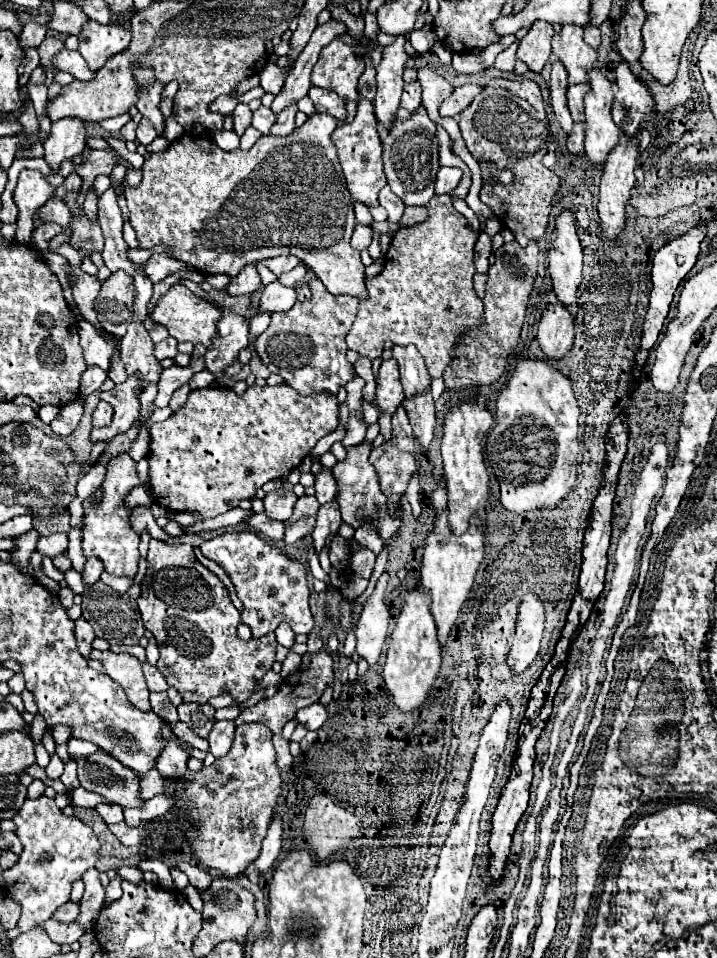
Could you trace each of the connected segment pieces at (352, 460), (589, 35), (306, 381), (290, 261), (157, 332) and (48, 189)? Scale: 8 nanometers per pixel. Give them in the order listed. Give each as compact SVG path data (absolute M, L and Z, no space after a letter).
M364 440L360 442L358 446L352 446L348 448L348 456L346 460L338 462L332 470L332 474L336 476L338 480L338 490L340 490L340 496L338 496L338 504L340 504L340 512L342 512L342 520L346 524L350 524L354 530L360 528L364 522L372 524L374 530L378 530L382 542L386 546L390 546L398 534L400 534L400 526L402 526L402 516L404 516L404 510L402 510L402 498L396 498L392 500L392 504L396 506L396 514L392 516L388 512L388 496L380 490L380 484L378 484L378 474L374 470L374 466L370 464L368 456L372 452L372 442Z
M586 24L584 26L584 42L590 44L592 48L598 48L600 46L600 28L592 26L592 24Z
M312 278L308 282L312 296L304 302L296 302L290 310L272 314L272 322L264 334L254 342L254 350L262 364L272 372L282 376L282 380L292 386L300 396L310 396L318 392L338 394L338 390L354 376L352 364L346 360L346 334L354 322L358 310L358 298L340 294L334 296L326 286Z
M276 256L276 258L268 258L268 260L264 260L264 264L266 264L276 276L280 276L280 274L290 272L292 268L296 268L296 266L300 264L300 260L294 258L294 256Z
M146 320L144 324L146 324L146 330L148 330L148 334L150 334L150 338L152 338L152 342L154 342L154 344L158 344L158 342L162 342L162 340L166 340L166 338L168 338L168 332L166 332L166 328L164 328L164 326L154 324L152 320Z
M22 170L18 178L18 186L14 190L14 202L20 210L20 218L16 222L16 240L20 246L30 244L34 220L32 216L40 206L44 206L54 196L54 186L46 182L46 178L38 170Z

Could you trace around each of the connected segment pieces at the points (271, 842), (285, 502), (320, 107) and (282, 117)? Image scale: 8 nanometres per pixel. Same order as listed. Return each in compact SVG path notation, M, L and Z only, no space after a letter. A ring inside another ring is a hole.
M276 814L270 828L268 828L268 834L262 842L262 852L260 852L260 858L256 858L256 862L246 870L246 876L252 874L254 870L258 872L266 872L268 868L272 868L274 860L278 858L280 854L280 846L282 846L282 820L280 816Z
M286 488L274 490L274 492L266 494L266 498L264 498L266 514L268 514L272 520L286 522L286 520L292 516L292 512L294 512L296 500L298 500L298 496L296 496L292 490L286 490Z
M312 86L308 96L314 102L318 112L328 112L334 118L338 118L338 122L346 120L346 100L340 98L336 92L328 92L328 90L320 90L320 88Z
M290 102L284 110L280 110L278 112L278 120L276 120L276 126L272 126L272 134L274 136L286 136L286 134L290 134L296 126L294 126L294 116L296 116L296 112L298 112L298 106L296 106L296 102Z

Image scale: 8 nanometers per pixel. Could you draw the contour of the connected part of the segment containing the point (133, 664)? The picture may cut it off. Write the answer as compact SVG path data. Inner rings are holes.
M93 649L89 658L100 660L104 666L104 672L114 678L124 690L130 702L148 712L150 710L150 700L148 700L148 688L146 680L142 674L142 664L130 656L130 654L114 654L114 652L102 652Z

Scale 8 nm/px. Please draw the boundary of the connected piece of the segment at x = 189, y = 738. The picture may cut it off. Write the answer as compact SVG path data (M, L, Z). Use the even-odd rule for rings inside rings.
M176 722L176 724L172 724L170 728L172 728L172 732L176 734L176 738L180 738L182 742L188 742L188 744L192 744L192 746L198 748L198 750L208 752L208 740L200 738L200 736L198 736L194 730L190 730L184 722Z

